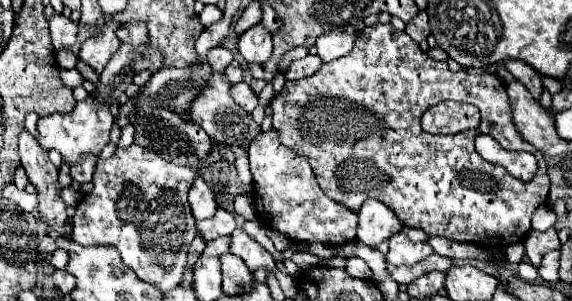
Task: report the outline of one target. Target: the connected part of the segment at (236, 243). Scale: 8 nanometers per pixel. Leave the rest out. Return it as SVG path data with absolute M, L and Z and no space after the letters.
M242 228L232 232L232 236L230 236L230 252L240 256L250 270L258 270L258 268L276 270L276 262L270 256L270 252L264 246L260 246L254 238L250 238Z

